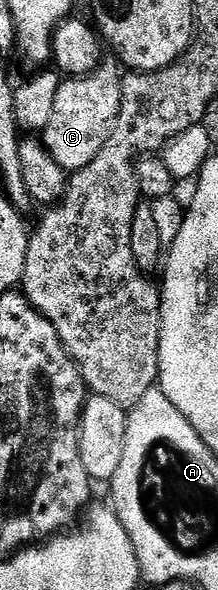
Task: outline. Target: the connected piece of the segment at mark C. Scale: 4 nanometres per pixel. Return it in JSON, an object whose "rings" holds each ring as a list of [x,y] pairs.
{"rings":[[[101,59],[100,64],[90,74],[74,76],[61,83],[58,95],[54,98],[54,110],[50,110],[50,122],[46,122],[42,133],[44,145],[50,150],[54,162],[69,173],[86,167],[106,146],[106,138],[114,130],[118,118],[122,90],[120,81],[122,68],[115,59]]]}

